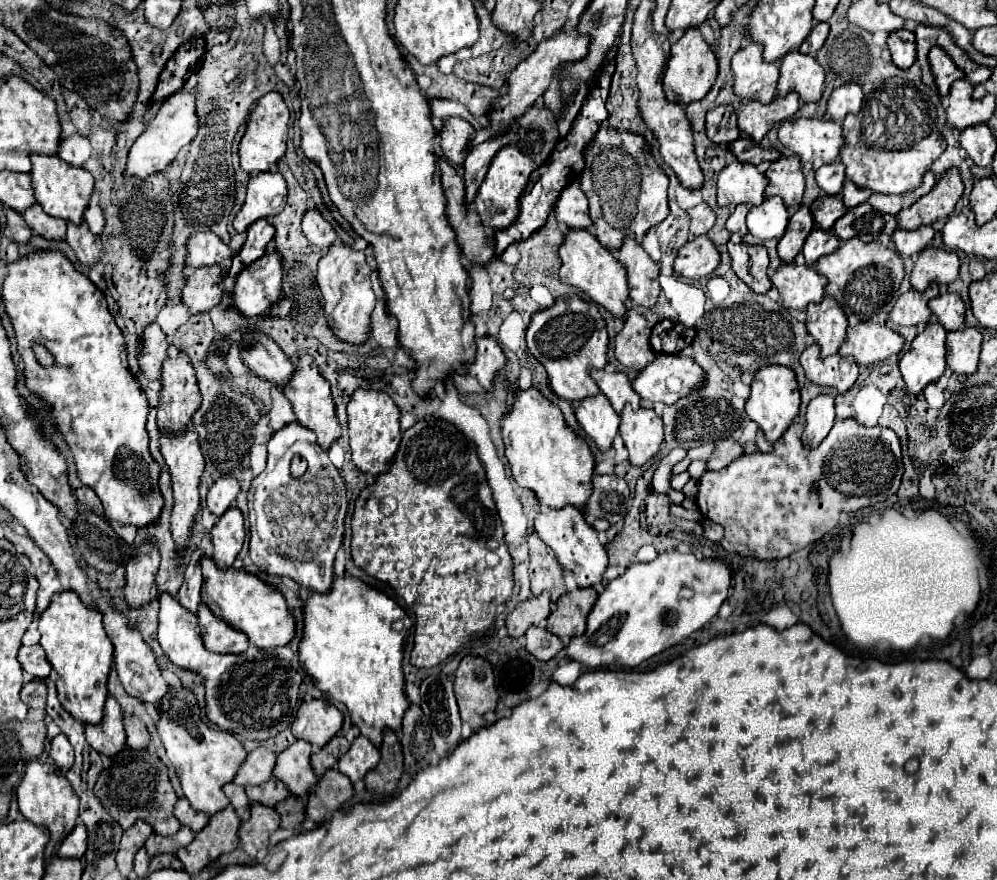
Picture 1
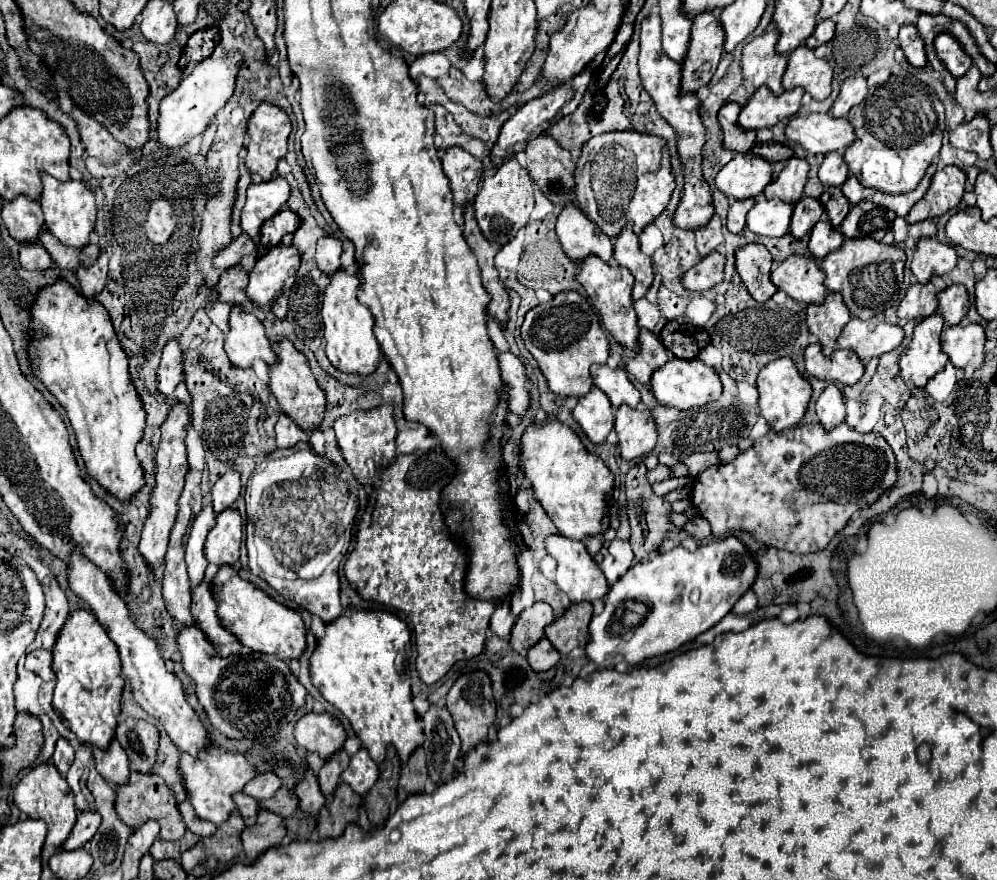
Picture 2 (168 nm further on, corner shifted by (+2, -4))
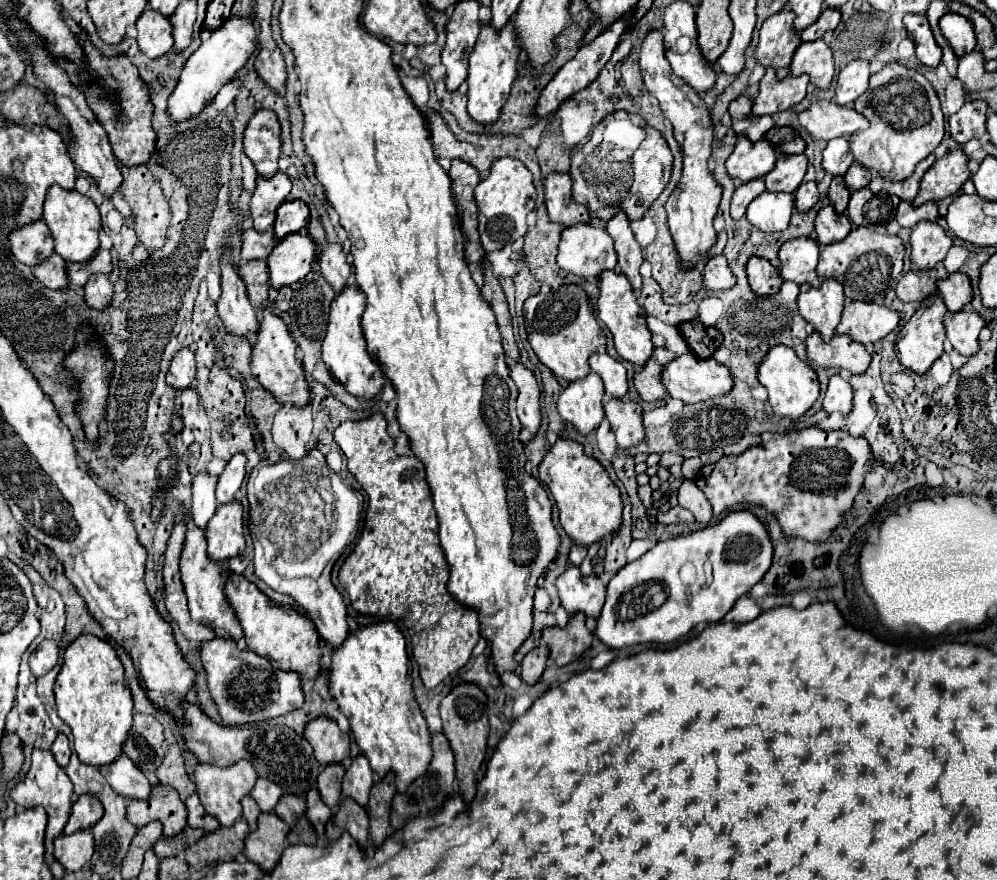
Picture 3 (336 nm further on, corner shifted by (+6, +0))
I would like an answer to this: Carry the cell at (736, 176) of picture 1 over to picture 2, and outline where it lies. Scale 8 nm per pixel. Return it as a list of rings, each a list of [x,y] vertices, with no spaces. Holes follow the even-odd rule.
[[[746,152],[746,154],[736,154],[716,176],[716,186],[730,198],[734,200],[744,200],[744,198],[752,198],[762,194],[764,186],[772,180],[772,164],[760,156],[756,156],[754,152]]]

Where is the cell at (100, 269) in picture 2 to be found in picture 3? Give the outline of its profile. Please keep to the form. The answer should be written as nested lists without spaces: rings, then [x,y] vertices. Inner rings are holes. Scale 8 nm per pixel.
[[[100,272],[92,274],[88,284],[84,286],[86,304],[92,308],[98,308],[98,310],[104,310],[110,302],[110,296],[112,296],[112,282]]]

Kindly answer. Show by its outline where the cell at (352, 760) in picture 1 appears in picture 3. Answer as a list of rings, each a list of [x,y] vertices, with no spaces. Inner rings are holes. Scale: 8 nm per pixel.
[[[358,754],[356,758],[352,758],[352,764],[344,774],[342,796],[350,796],[358,804],[366,806],[368,792],[370,792],[372,784],[374,784],[374,772],[368,764],[368,758],[364,754]]]

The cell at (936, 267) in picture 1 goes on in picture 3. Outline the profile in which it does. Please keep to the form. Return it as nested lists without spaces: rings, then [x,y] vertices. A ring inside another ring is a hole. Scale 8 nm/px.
[[[920,222],[910,234],[910,258],[914,268],[930,270],[942,262],[952,246],[952,238],[936,222]]]

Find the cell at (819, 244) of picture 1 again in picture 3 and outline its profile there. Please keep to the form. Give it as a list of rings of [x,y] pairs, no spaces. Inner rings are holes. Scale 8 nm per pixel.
[[[824,206],[816,216],[816,242],[822,246],[840,242],[848,236],[852,224],[848,216],[836,216],[832,206]]]

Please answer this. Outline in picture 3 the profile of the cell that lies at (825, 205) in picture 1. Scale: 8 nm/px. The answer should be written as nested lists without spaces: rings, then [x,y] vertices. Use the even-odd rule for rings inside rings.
[[[836,176],[828,188],[828,200],[830,204],[836,208],[836,214],[842,214],[848,206],[850,200],[850,192],[848,188],[844,188],[844,180],[840,176]]]

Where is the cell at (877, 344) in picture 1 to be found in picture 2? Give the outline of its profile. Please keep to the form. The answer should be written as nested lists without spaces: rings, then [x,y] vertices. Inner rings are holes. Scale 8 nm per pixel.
[[[876,316],[868,320],[852,318],[838,338],[838,348],[850,348],[860,360],[866,360],[898,348],[902,338],[904,330],[896,324],[884,322]]]

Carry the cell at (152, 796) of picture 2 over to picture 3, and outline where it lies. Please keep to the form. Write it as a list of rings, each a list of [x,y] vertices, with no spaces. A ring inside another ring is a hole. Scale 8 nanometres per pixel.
[[[156,784],[146,800],[130,800],[126,818],[142,828],[152,820],[160,820],[164,826],[164,836],[174,836],[186,826],[186,808],[172,786]]]

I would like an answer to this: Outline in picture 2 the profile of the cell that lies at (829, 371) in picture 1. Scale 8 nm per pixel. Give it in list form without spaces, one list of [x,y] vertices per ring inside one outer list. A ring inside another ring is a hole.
[[[818,342],[806,348],[804,360],[810,376],[842,386],[856,384],[864,374],[864,364],[852,350],[834,350],[830,356],[822,356]]]

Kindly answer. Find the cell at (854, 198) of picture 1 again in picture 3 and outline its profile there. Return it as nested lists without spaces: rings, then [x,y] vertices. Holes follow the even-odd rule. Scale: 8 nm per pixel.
[[[852,164],[848,172],[844,174],[844,184],[850,192],[856,192],[860,188],[866,188],[870,184],[870,172],[866,168],[860,168],[860,164]]]

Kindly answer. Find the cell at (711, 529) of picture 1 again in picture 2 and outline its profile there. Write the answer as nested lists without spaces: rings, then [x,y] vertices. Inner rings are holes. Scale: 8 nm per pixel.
[[[702,516],[690,518],[690,520],[684,524],[684,530],[686,530],[690,536],[698,538],[698,540],[706,540],[706,538],[710,536],[710,524],[708,524],[708,520],[704,520]]]

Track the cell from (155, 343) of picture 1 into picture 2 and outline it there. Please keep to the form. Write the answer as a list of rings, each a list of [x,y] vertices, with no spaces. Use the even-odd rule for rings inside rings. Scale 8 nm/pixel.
[[[172,340],[166,344],[162,354],[162,362],[158,370],[158,390],[164,396],[172,396],[172,392],[180,382],[184,382],[184,356],[180,344]]]

